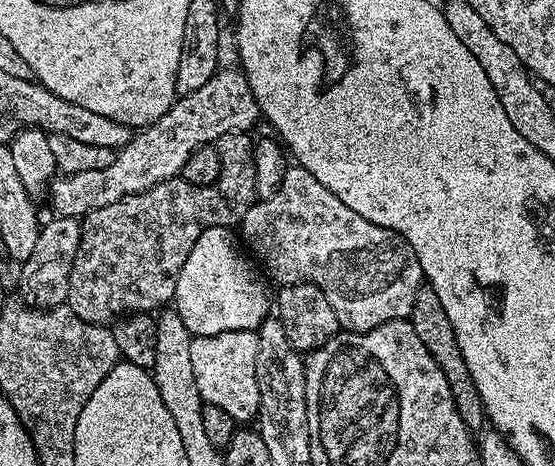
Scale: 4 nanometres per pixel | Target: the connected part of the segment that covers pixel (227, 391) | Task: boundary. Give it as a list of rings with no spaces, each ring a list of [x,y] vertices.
[[[257,331],[218,332],[217,335],[193,337],[190,344],[190,364],[194,364],[194,376],[202,400],[209,406],[223,408],[228,415],[234,416],[237,424],[248,424],[259,412],[258,381],[255,379],[255,356],[258,355]]]

